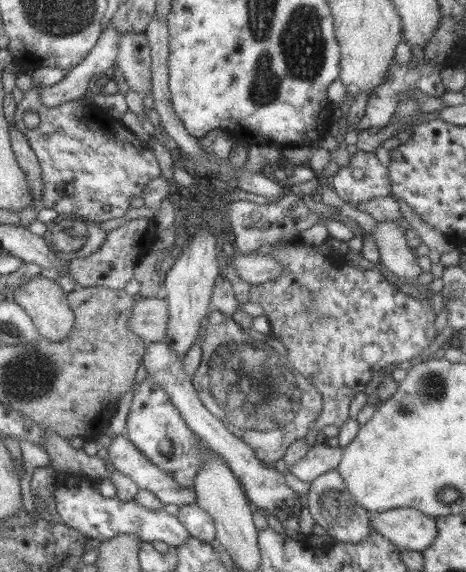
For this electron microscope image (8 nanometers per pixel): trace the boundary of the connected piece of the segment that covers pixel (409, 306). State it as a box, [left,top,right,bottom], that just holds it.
[249,237,437,432]

